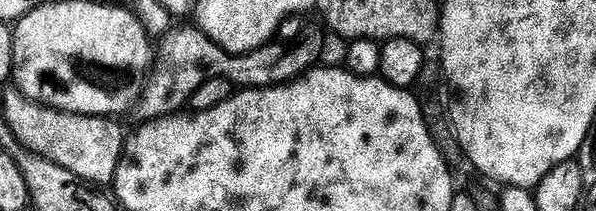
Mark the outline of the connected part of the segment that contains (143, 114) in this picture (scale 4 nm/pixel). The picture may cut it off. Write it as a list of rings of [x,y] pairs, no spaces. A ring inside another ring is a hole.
[[[190,26],[183,27],[180,31],[168,30],[158,40],[157,50],[153,55],[153,66],[147,82],[143,85],[143,93],[133,108],[133,115],[139,118],[140,124],[151,123],[154,119],[165,119],[168,115],[176,114],[180,110],[179,106],[202,85],[206,75],[228,79],[233,85],[232,88],[252,91],[290,83],[292,79],[297,79],[312,70],[316,62],[314,59],[317,59],[317,47],[315,49],[314,45],[305,39],[306,37],[288,46],[286,48],[288,51],[280,59],[267,63],[266,50],[248,51],[246,55],[231,55],[227,51],[222,51],[208,35],[199,30],[198,26]]]

